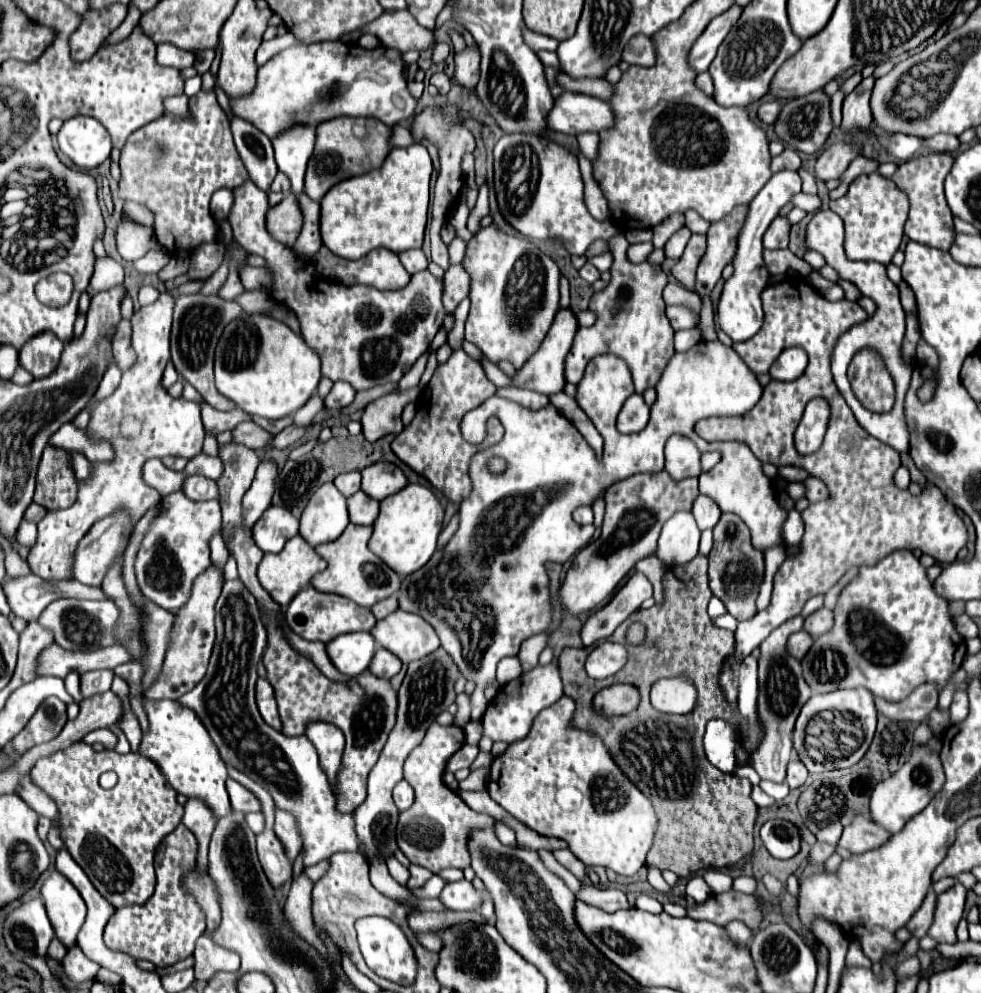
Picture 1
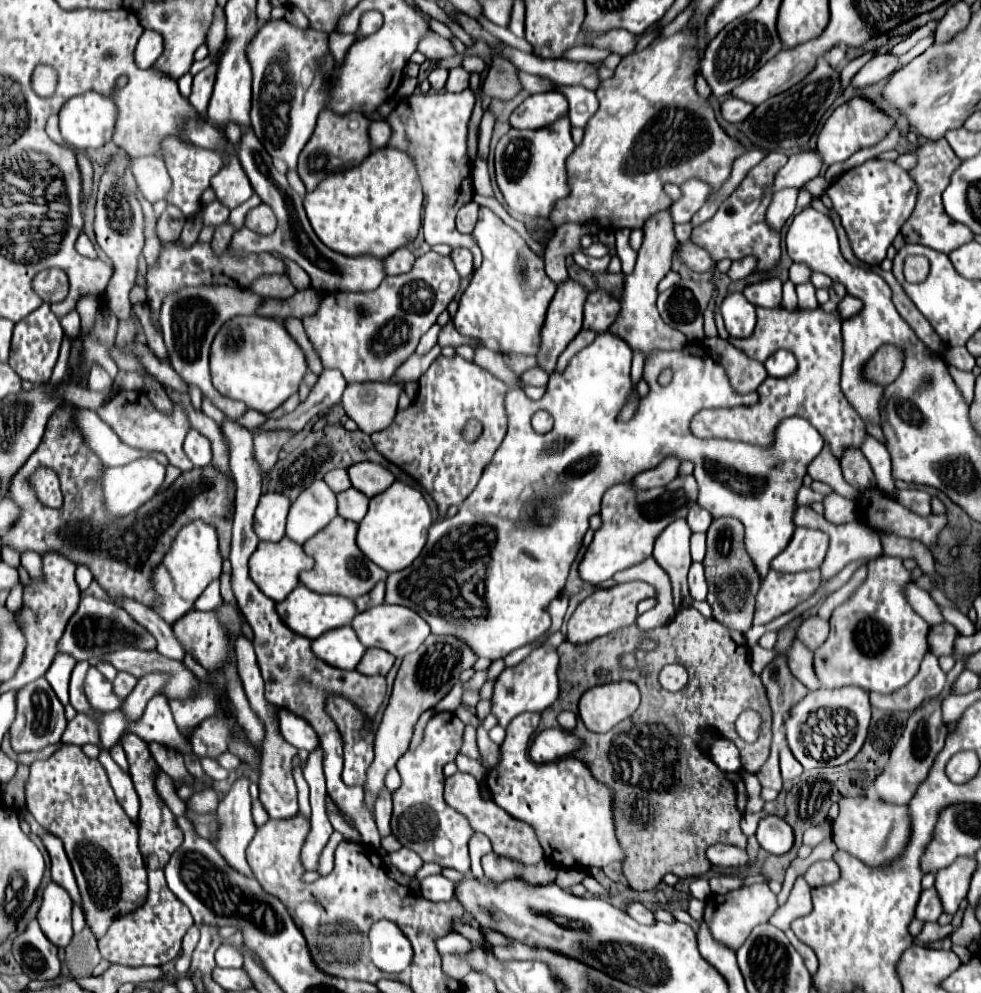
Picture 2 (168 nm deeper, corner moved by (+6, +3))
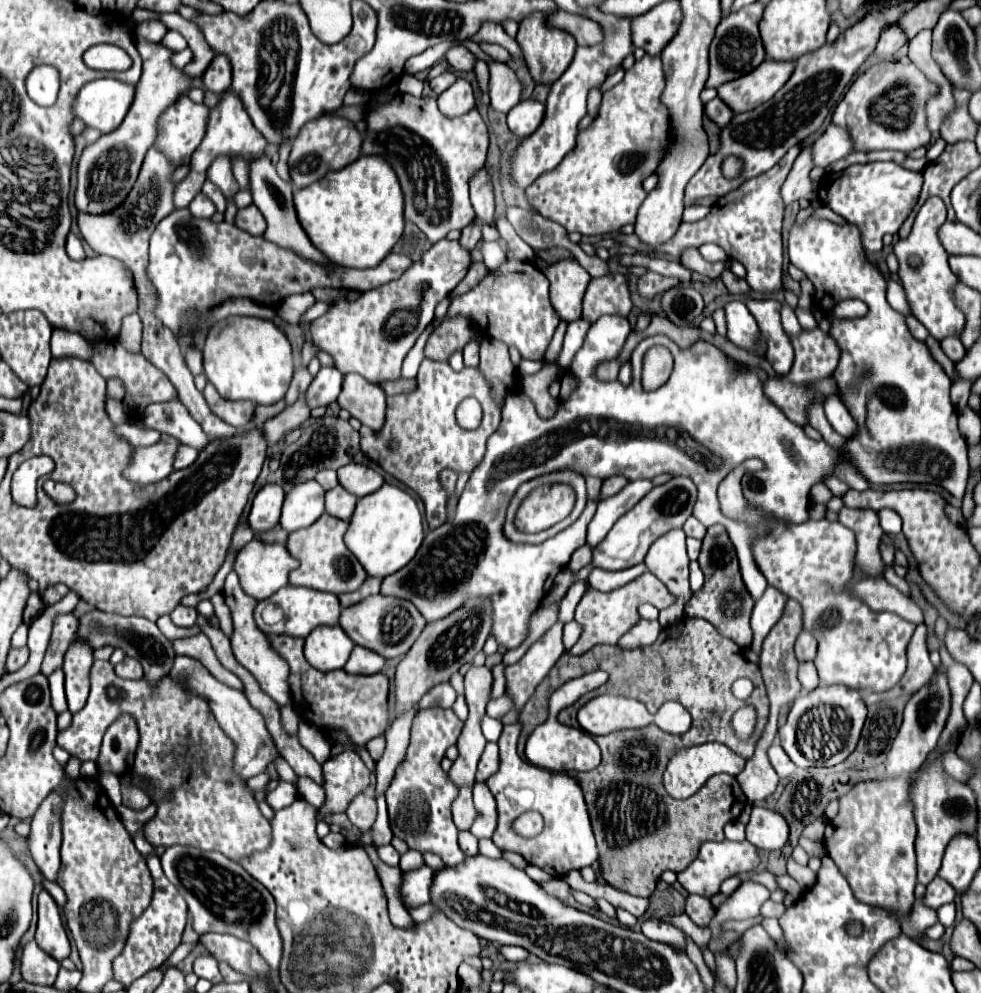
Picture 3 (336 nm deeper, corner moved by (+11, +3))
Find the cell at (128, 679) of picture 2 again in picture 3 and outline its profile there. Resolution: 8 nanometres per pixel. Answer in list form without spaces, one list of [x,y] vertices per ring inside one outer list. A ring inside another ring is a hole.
[[[124,657],[124,661],[118,663],[114,669],[116,669],[116,675],[122,679],[142,679],[142,667],[140,663],[136,663],[136,659]]]

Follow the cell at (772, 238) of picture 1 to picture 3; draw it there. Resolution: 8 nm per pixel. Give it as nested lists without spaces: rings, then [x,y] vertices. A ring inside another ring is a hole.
[[[808,147],[802,149],[802,153],[796,157],[786,181],[782,183],[782,189],[780,189],[780,195],[782,195],[782,201],[784,205],[790,205],[792,201],[798,201],[798,199],[812,199],[814,197],[814,187],[812,187],[812,181],[808,177],[812,169],[812,159],[810,159],[810,151]]]

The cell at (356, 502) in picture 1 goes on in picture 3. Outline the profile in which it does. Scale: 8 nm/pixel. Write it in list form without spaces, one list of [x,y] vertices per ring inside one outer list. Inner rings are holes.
[[[334,487],[326,493],[326,513],[332,517],[338,517],[342,521],[350,521],[354,509],[356,509],[358,497],[350,495],[344,487]]]

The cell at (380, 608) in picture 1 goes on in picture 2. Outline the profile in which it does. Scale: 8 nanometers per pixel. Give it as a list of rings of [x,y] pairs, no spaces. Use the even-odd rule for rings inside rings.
[[[385,581],[377,583],[377,587],[373,587],[373,591],[357,597],[353,603],[355,603],[357,611],[361,613],[361,611],[367,611],[367,609],[371,609],[375,605],[381,605],[383,603],[383,597],[385,597]]]

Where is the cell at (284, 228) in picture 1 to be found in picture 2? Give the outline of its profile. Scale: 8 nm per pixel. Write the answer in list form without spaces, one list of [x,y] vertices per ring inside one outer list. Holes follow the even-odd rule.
[[[261,203],[247,213],[245,227],[259,233],[259,235],[271,235],[277,227],[277,219],[275,219],[273,211],[265,203]]]

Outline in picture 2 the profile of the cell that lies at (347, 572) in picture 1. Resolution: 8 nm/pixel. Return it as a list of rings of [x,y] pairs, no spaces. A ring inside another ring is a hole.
[[[335,517],[333,523],[329,523],[329,527],[325,527],[325,531],[319,531],[317,535],[313,535],[313,539],[309,539],[303,549],[307,555],[311,555],[315,559],[315,565],[311,571],[303,571],[299,575],[299,581],[313,589],[315,593],[335,593],[335,595],[343,595],[349,599],[361,597],[365,593],[369,593],[377,581],[387,579],[387,573],[383,569],[379,569],[375,563],[371,563],[357,547],[355,543],[355,535],[357,535],[357,523],[347,521],[343,517]]]

